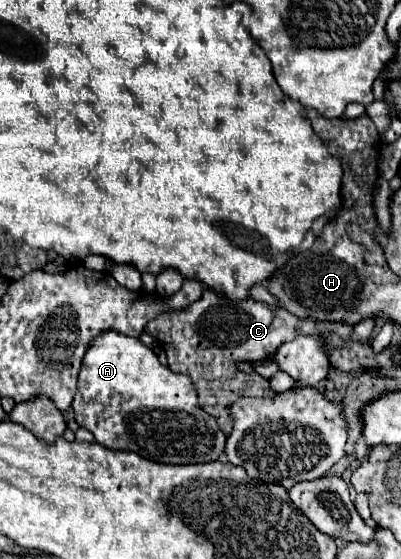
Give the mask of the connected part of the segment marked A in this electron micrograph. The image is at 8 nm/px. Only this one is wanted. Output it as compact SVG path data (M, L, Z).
M102 333L100 341L94 341L94 345L90 345L90 349L86 351L72 409L76 415L76 423L92 431L100 445L110 449L134 451L158 463L206 463L216 461L224 453L226 435L218 429L216 419L200 407L198 393L190 377L164 367L150 347L146 347L140 339L132 339L122 333Z

